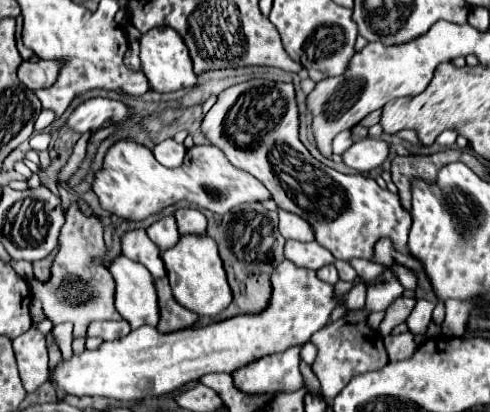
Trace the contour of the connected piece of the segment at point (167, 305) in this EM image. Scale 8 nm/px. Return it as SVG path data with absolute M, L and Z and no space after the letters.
M157 279L155 281L157 287L157 297L159 297L159 309L161 309L161 321L157 325L157 329L161 333L173 333L179 329L189 329L197 323L197 315L191 313L189 309L181 307L171 293L169 281L167 279Z

